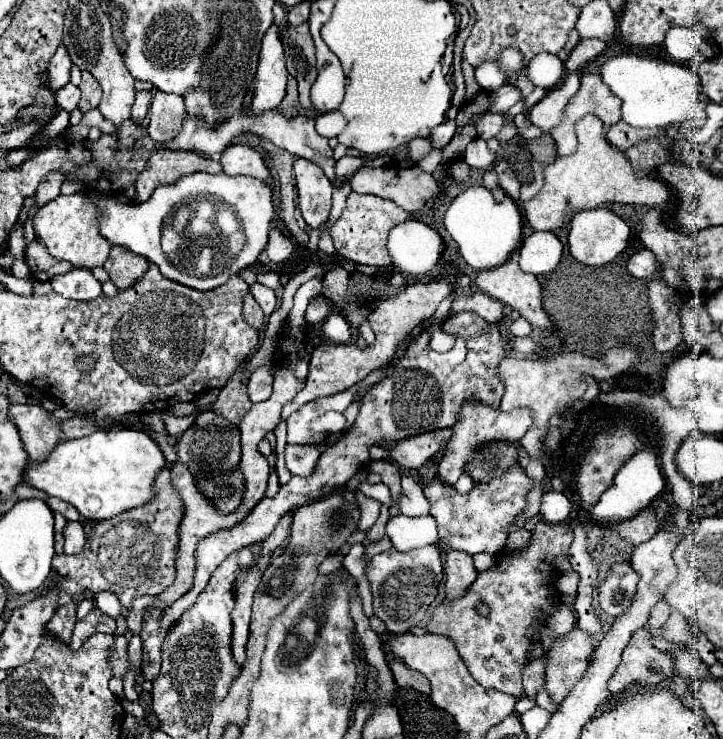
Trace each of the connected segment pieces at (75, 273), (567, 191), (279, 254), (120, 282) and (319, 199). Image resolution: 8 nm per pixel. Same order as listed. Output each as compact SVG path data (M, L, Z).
M74 268L50 280L54 292L72 300L94 300L102 294L102 284L88 268Z
M586 114L584 118L580 118L576 122L576 136L578 136L578 148L572 156L564 156L564 158L558 158L556 162L548 164L544 168L544 186L542 190L532 198L532 200L526 200L524 202L524 216L528 220L528 224L534 228L534 230L556 230L564 224L570 222L570 218L580 212L580 210L592 210L592 208L600 208L602 204L608 204L608 202L622 202L622 204L638 204L638 206L666 206L666 182L656 178L654 172L644 172L642 176L636 174L632 162L630 162L630 156L624 148L618 148L614 144L610 144L606 140L606 128L602 124L602 120L594 114Z
M274 222L274 224L272 224L272 230L270 230L270 242L268 242L268 246L266 246L266 254L268 254L270 262L282 264L282 262L286 262L286 260L294 254L294 250L296 250L294 240L290 240L290 238L282 232L282 228L278 226L278 222Z
M114 246L104 268L110 274L110 280L114 282L116 288L128 288L132 286L146 270L150 262L144 256L132 254L128 248L118 248Z
M298 158L294 162L294 176L304 222L310 228L320 228L330 214L332 184L320 166L306 158Z

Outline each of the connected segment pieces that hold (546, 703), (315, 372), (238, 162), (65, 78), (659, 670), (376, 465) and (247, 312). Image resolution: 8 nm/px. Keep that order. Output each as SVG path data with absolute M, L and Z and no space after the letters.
M540 688L540 692L538 692L538 696L536 696L536 704L540 706L540 708L544 708L544 710L548 710L550 714L554 714L558 708L552 704L552 700L550 700L550 694L544 690L544 688Z
M438 280L438 282L430 282L430 284L420 284L420 282L410 284L398 296L382 300L376 306L376 310L368 316L370 326L372 326L372 330L376 334L376 342L370 344L366 350L360 350L356 344L336 346L336 344L324 342L318 350L312 352L306 386L296 394L296 398L292 402L288 402L282 408L282 418L286 420L292 412L296 412L298 408L302 408L304 404L308 404L308 402L312 402L316 398L332 396L332 394L338 394L342 390L348 390L350 386L360 382L364 376L368 376L372 370L376 370L376 368L384 366L386 362L390 362L390 358L396 354L396 348L400 346L400 342L408 334L412 334L422 322L431 318L434 312L438 310L444 296L448 296L448 294L450 294L450 282L446 282L446 280Z
M230 144L224 152L222 152L222 168L228 176L252 176L262 180L264 184L268 184L272 190L276 188L274 176L270 172L270 168L266 166L264 158L250 146L242 146L242 144Z
M60 44L56 54L50 60L50 66L48 66L48 84L46 86L50 90L58 90L64 84L68 84L70 82L70 68L72 68L70 54L68 54L66 46Z
M640 628L632 634L628 646L622 652L622 662L610 680L610 700L632 684L660 684L676 674L674 658L654 646L654 638L648 630Z
M378 460L378 462L370 462L370 464L368 464L368 470L380 474L382 482L390 488L392 500L394 500L394 504L390 506L390 518L398 516L398 514L400 514L400 510L398 510L398 500L400 500L400 494L402 494L402 488L400 488L400 478L402 478L402 476L400 476L398 466L392 464L392 462L386 462L386 460Z
M250 292L244 296L244 312L242 312L242 316L252 328L256 328L256 330L264 328L264 312L262 312L262 308L258 306L258 302L254 300L254 296Z

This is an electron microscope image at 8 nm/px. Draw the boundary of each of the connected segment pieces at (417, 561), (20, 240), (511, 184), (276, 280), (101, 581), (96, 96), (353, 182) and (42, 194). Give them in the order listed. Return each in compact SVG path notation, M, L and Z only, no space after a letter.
M436 544L410 552L390 548L368 562L366 576L372 582L374 614L386 624L392 634L406 634L410 628L418 626L424 620L428 606L438 594L438 586L444 576L442 552L436 548Z
M18 222L16 228L12 230L12 236L10 236L10 252L12 256L18 260L18 258L24 258L26 254L26 238L24 238L24 226Z
M504 158L498 160L496 166L494 166L494 170L498 172L498 184L500 184L500 188L502 188L512 200L518 200L518 196L520 196L520 182L516 180L516 176L514 176L514 172L510 170L508 162L506 162Z
M268 270L267 272L259 272L256 273L256 279L259 283L264 286L268 286L268 288L272 288L272 290L278 290L282 284L280 284L280 276L276 272Z
M164 466L154 482L154 498L144 506L132 508L114 516L112 520L102 520L96 530L90 530L90 540L84 552L76 556L58 554L52 568L62 576L58 582L60 600L58 604L68 604L72 598L84 590L114 592L122 606L130 606L136 596L160 594L174 576L174 556L176 556L176 532L182 516L182 504L176 490L170 484L170 472Z
M82 72L80 90L82 90L82 98L80 98L78 108L82 112L86 112L90 108L96 108L100 104L100 100L102 100L102 88L100 88L100 82L96 82L96 78L90 72Z
M364 166L350 176L350 186L354 192L360 192L360 194L376 194L380 198L394 200L394 204L398 204L400 208L404 208L412 216L418 214L420 210L424 210L424 206L428 206L430 200L438 192L438 182L434 180L434 176L420 170L418 166L412 166L412 168L370 168L370 166Z
M60 174L48 176L48 180L44 180L44 184L40 184L40 188L36 190L36 196L34 196L36 208L40 208L40 206L48 204L50 200L54 200L60 194L62 182L64 182L64 176L60 176Z

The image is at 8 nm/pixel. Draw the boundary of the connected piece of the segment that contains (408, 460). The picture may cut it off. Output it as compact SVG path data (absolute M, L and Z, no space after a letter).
M450 428L424 432L412 438L398 440L392 448L388 448L388 454L402 468L420 468L426 460L434 458L440 450L446 448L450 436L452 436Z

